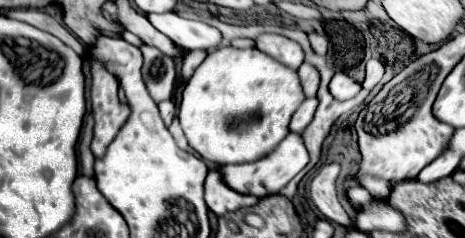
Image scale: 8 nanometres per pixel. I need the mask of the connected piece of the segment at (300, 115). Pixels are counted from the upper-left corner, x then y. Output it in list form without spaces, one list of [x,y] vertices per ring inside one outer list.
[[[311,96],[311,98],[305,98],[305,102],[297,108],[297,112],[295,112],[295,116],[291,118],[291,124],[289,124],[289,130],[291,132],[297,132],[297,134],[301,134],[309,124],[311,124],[311,120],[313,120],[313,116],[315,116],[315,110],[317,110],[317,104],[319,104],[319,100],[317,100],[317,96]]]

